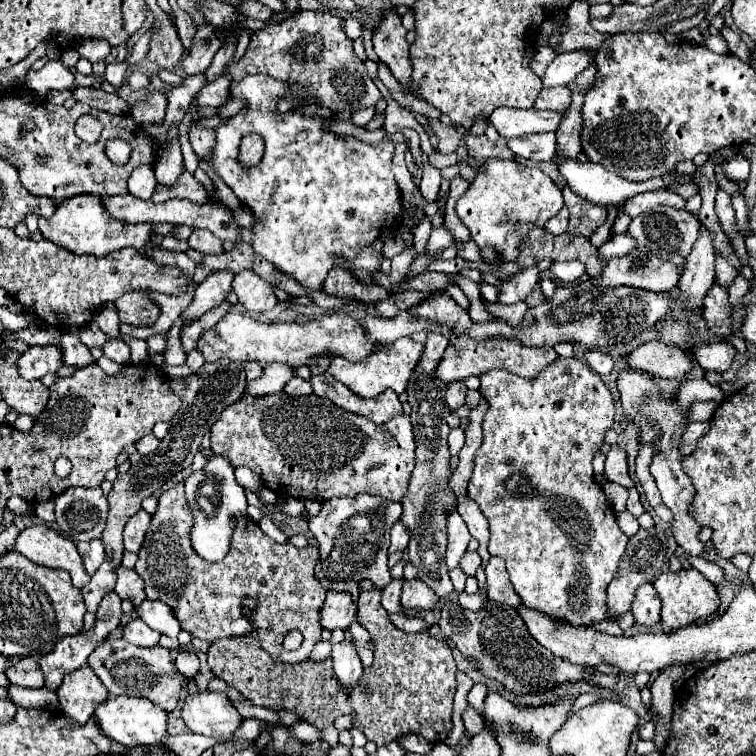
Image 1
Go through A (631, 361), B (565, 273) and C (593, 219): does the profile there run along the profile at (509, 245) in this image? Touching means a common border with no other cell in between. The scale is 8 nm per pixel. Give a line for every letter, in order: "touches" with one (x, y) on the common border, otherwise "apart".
A: apart
B: apart
C: touches (562, 195)

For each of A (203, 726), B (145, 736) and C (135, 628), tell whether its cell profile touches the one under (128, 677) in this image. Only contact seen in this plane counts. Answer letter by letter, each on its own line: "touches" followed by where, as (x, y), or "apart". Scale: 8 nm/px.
A: touches (180, 701)
B: touches (141, 697)
C: touches (138, 645)

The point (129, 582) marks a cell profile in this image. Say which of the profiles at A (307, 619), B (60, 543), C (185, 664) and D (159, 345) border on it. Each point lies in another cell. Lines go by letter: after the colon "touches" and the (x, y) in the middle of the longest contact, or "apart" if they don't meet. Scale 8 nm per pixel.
A: touches (143, 581)
B: apart
C: apart
D: apart

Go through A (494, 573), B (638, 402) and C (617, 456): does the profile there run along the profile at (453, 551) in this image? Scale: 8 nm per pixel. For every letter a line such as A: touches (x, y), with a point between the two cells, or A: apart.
A: apart
B: apart
C: apart

